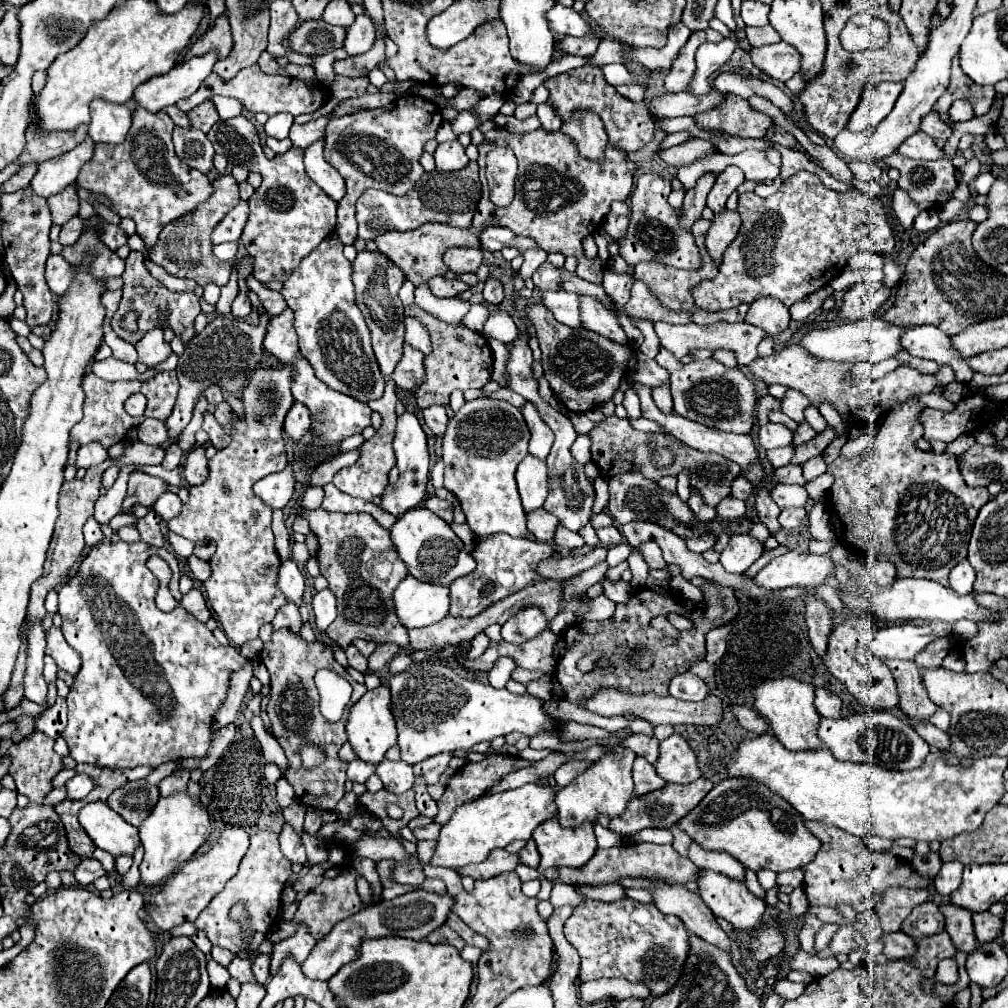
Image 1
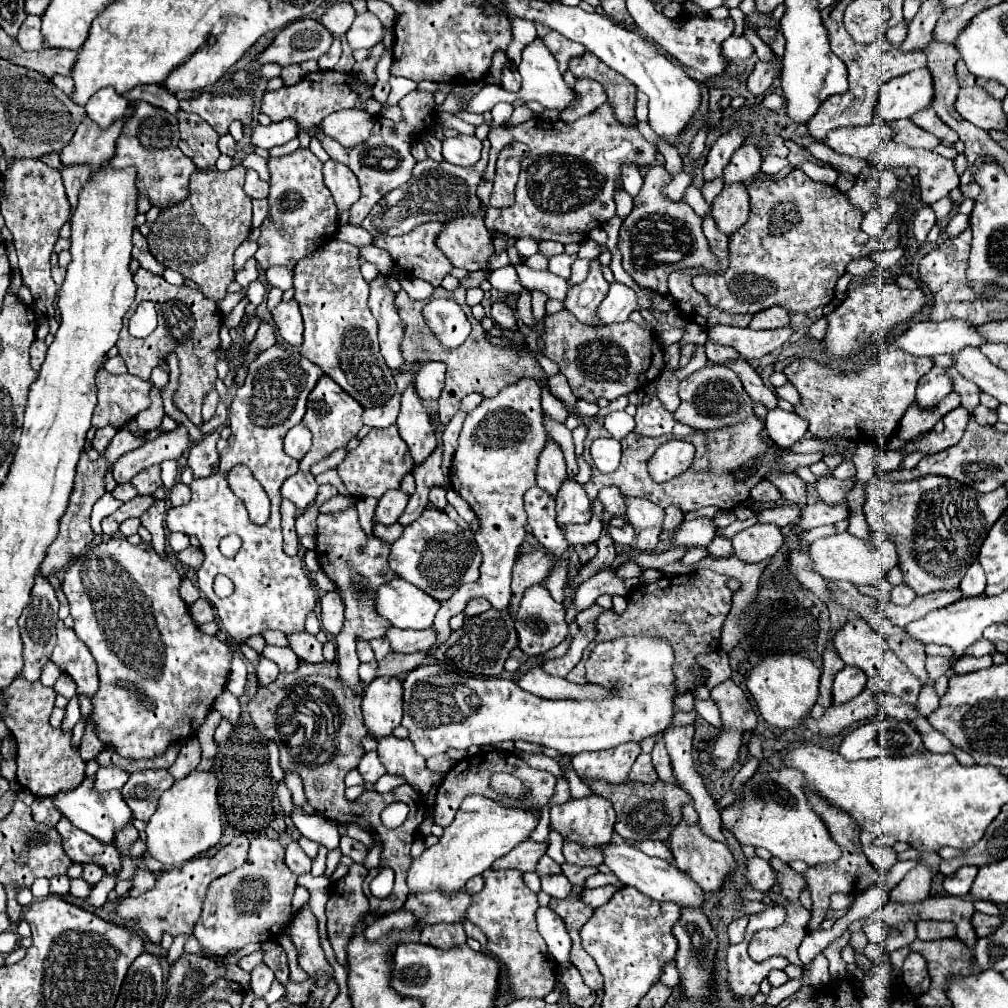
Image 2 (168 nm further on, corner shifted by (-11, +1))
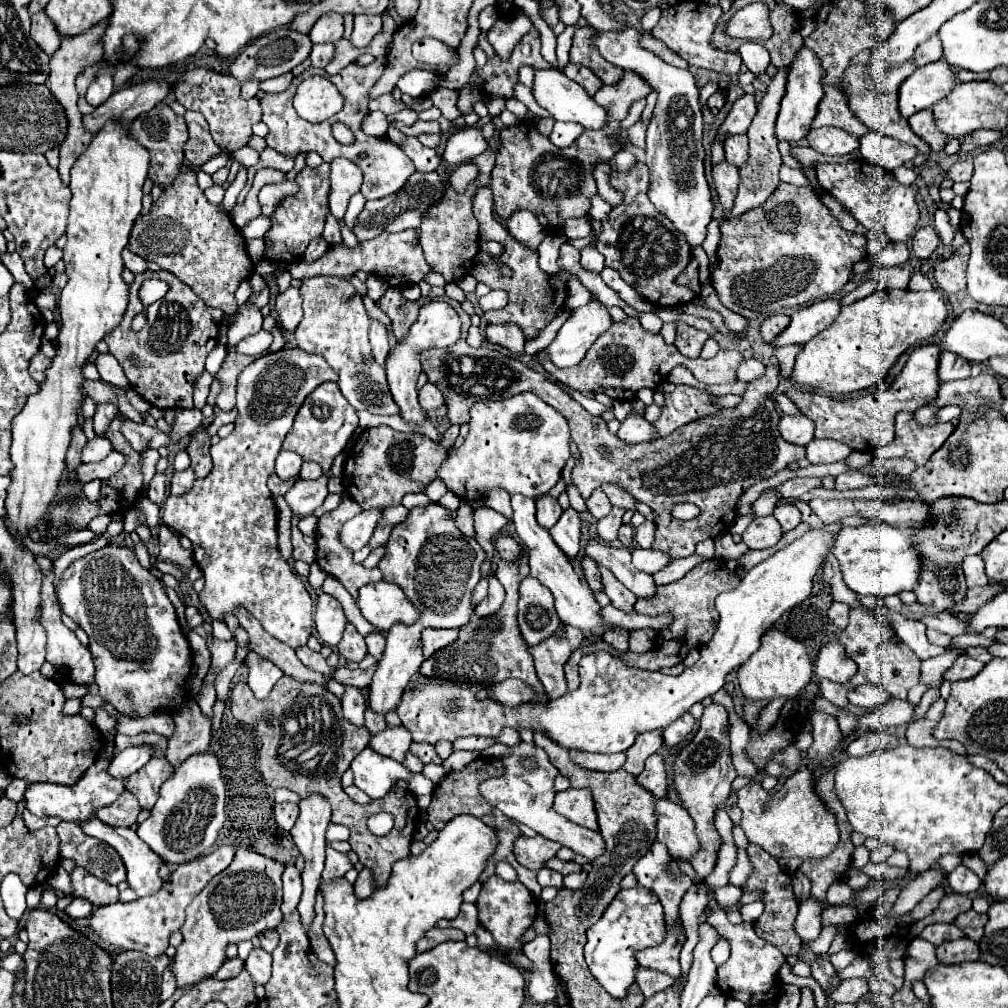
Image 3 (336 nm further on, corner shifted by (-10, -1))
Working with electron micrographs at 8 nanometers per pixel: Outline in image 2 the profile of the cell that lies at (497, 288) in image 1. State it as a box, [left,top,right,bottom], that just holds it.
[491,301,517,329]

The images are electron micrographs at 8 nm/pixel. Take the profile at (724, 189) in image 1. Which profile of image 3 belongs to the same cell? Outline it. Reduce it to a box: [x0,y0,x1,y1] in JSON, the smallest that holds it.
[724,133,748,167]

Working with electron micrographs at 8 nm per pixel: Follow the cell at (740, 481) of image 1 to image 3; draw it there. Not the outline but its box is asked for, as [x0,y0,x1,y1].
[776,477,820,499]

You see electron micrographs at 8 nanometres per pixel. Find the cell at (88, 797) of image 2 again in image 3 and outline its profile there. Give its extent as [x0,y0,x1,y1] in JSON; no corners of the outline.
[24,757,124,823]

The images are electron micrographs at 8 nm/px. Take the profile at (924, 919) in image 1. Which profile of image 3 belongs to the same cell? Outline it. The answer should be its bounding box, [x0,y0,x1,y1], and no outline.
[920,923,964,945]

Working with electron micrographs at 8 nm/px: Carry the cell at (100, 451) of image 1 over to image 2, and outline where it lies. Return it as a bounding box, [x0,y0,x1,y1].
[93,427,115,457]

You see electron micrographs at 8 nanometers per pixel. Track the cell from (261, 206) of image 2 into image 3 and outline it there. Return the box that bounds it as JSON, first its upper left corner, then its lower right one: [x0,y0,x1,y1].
[258,181,300,217]

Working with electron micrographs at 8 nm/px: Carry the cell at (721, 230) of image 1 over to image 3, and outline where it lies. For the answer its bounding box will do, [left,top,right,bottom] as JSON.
[712,161,738,213]

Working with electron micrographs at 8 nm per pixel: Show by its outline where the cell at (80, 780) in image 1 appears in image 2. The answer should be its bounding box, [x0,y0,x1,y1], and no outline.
[95,767,129,791]

